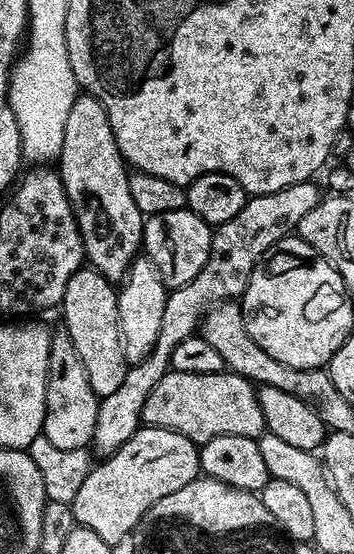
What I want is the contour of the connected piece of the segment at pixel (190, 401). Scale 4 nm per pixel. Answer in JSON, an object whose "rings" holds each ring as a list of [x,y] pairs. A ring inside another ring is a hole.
{"rings":[[[230,371],[205,375],[167,372],[161,383],[149,391],[149,399],[145,399],[142,424],[177,431],[196,443],[221,435],[258,439],[265,432],[256,386]]]}

